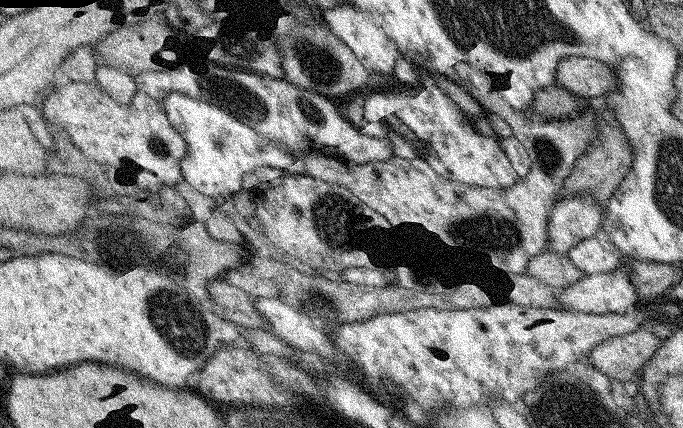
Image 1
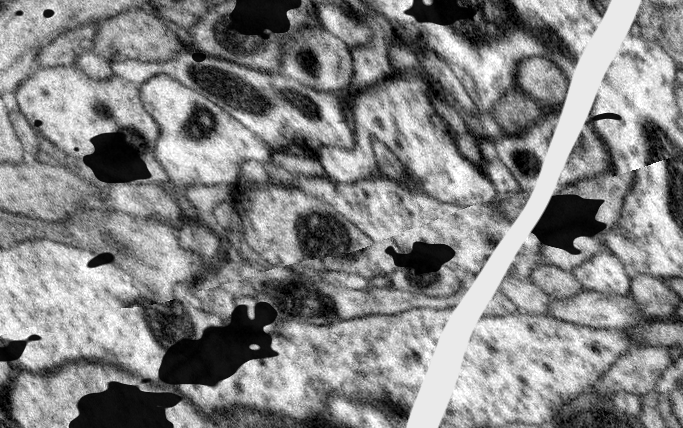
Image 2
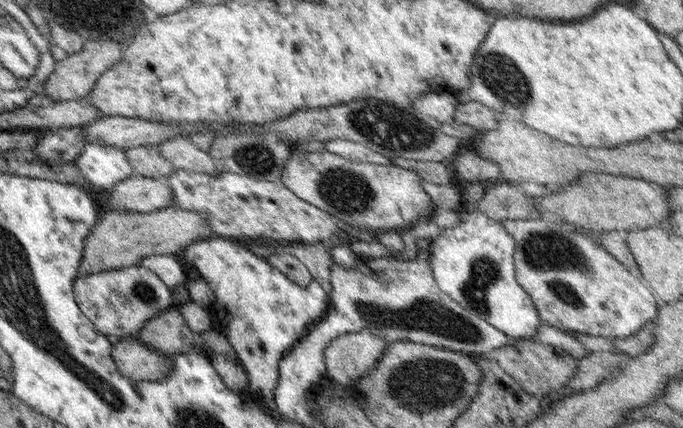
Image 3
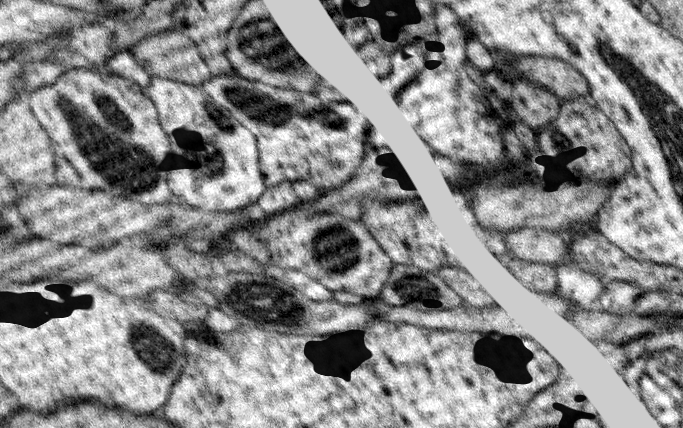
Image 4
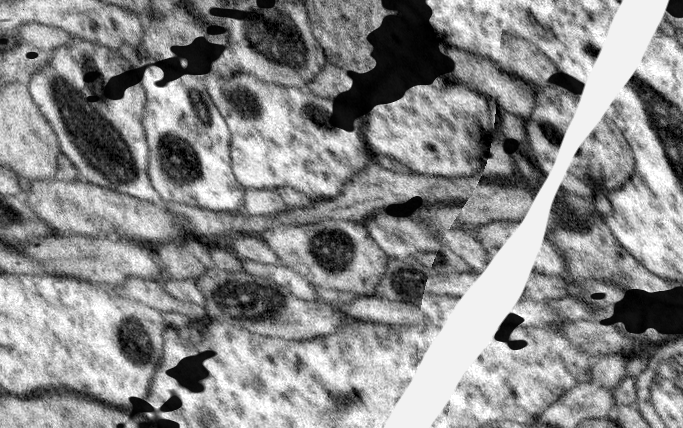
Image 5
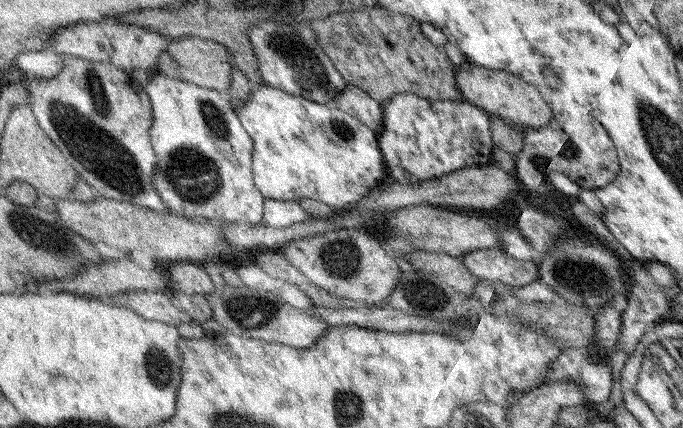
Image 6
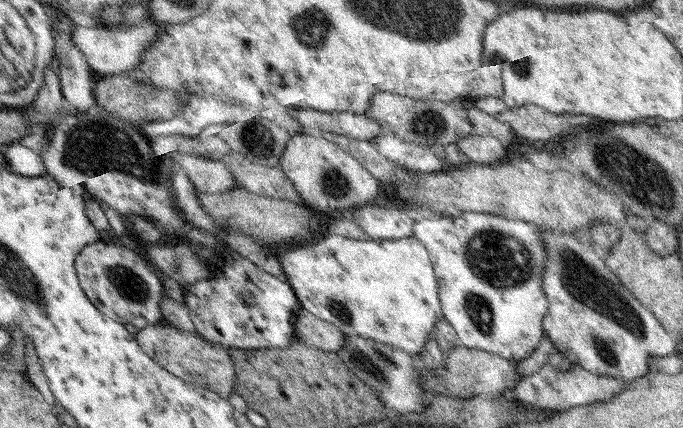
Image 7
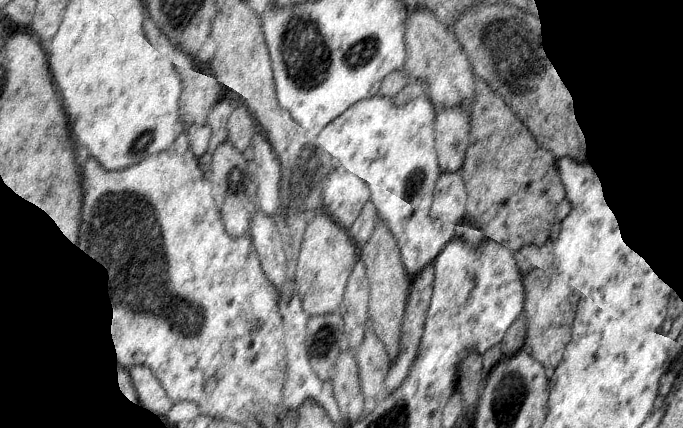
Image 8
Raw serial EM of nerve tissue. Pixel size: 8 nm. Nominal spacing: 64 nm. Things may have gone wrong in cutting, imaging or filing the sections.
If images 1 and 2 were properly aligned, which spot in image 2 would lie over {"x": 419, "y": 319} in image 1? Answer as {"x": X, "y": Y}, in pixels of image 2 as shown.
{"x": 412, "y": 319}

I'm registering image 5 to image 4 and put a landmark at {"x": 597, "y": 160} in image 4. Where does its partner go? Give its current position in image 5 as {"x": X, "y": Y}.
{"x": 596, "y": 160}

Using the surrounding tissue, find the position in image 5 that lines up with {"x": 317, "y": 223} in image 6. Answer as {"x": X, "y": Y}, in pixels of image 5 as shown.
{"x": 308, "y": 216}

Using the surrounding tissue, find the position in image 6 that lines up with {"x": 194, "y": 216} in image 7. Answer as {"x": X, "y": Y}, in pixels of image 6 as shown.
{"x": 490, "y": 230}

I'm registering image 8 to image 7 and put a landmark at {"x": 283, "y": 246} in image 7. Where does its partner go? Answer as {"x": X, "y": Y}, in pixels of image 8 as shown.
{"x": 406, "y": 266}

